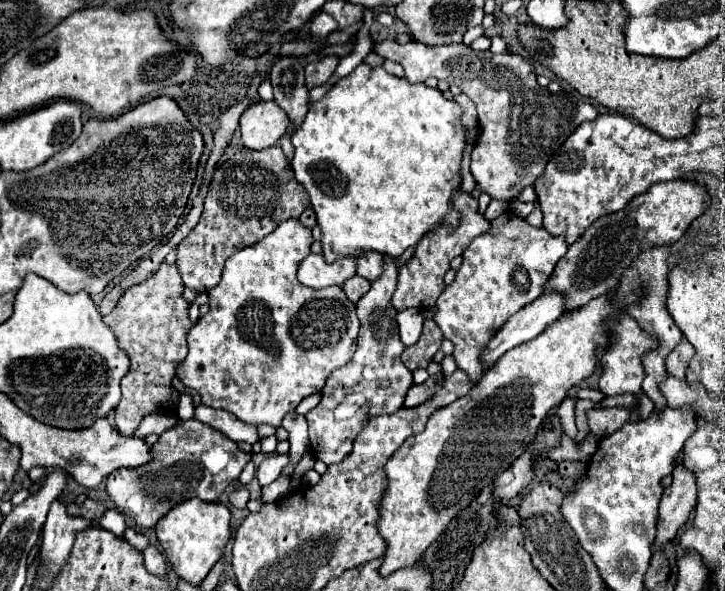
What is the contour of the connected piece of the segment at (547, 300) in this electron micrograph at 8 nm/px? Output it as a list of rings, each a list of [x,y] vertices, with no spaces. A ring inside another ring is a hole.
[[[543,293],[533,303],[529,303],[513,317],[509,317],[509,321],[491,337],[489,345],[483,349],[483,357],[481,357],[483,371],[491,369],[503,353],[507,353],[509,349],[521,343],[531,341],[541,331],[545,331],[547,325],[557,321],[565,309],[563,301],[565,301],[563,295]]]

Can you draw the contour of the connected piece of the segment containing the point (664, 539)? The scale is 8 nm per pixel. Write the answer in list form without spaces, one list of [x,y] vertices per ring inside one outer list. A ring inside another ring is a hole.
[[[681,463],[675,467],[671,475],[673,475],[673,483],[663,491],[659,503],[657,535],[651,545],[653,553],[675,539],[677,531],[687,523],[689,513],[697,503],[695,477]]]

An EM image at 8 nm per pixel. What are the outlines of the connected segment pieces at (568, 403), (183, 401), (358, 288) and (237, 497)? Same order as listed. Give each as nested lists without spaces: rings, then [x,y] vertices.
[[[567,397],[559,407],[557,407],[557,415],[561,417],[561,423],[563,423],[563,429],[573,435],[577,433],[577,427],[575,427],[575,405],[577,405],[577,397]]]
[[[185,392],[180,393],[177,416],[180,420],[187,420],[194,417],[192,397]]]
[[[355,275],[355,277],[351,277],[351,279],[347,279],[343,283],[343,291],[353,303],[357,303],[359,297],[369,291],[369,287],[371,287],[371,283],[365,277],[361,277],[361,275]]]
[[[245,486],[238,487],[229,497],[230,503],[233,503],[236,508],[243,509],[250,500],[250,493]]]

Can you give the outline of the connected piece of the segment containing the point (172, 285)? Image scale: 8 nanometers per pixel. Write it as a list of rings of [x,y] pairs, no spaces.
[[[161,263],[159,271],[141,285],[129,287],[115,309],[103,317],[105,325],[115,333],[117,345],[129,355],[131,367],[121,381],[123,397],[115,407],[117,431],[131,437],[141,419],[155,411],[169,409],[169,387],[177,365],[187,355],[187,331],[191,327],[187,301],[181,297],[183,281],[175,265]]]

